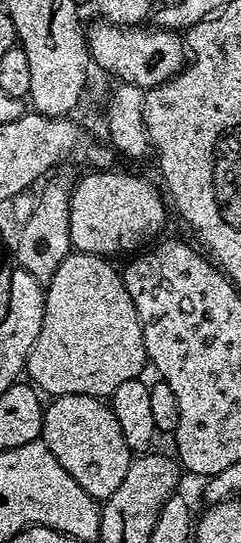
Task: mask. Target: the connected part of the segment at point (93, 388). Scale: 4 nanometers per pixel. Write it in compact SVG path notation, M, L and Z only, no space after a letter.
M80 254L75 257L76 265L72 268L72 277L64 288L64 297L60 305L47 313L48 329L44 337L37 339L34 353L30 358L31 379L41 393L49 392L52 398L62 396L94 396L112 398L124 384L135 381L143 370L144 363L150 360L146 329L140 318L140 309L132 300L123 275L101 255Z

